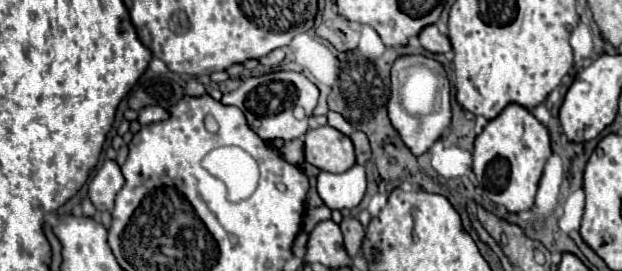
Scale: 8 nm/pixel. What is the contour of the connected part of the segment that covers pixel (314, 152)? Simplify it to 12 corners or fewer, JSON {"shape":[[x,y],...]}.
{"shape":[[332,126],[308,130],[306,162],[326,172],[356,164],[352,140]]}

